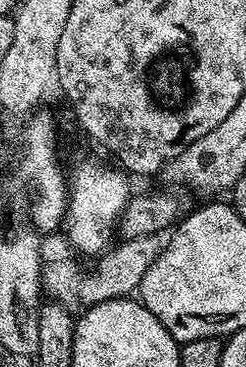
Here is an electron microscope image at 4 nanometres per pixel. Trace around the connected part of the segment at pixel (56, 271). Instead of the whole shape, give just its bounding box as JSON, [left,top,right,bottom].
[42,233,163,312]

